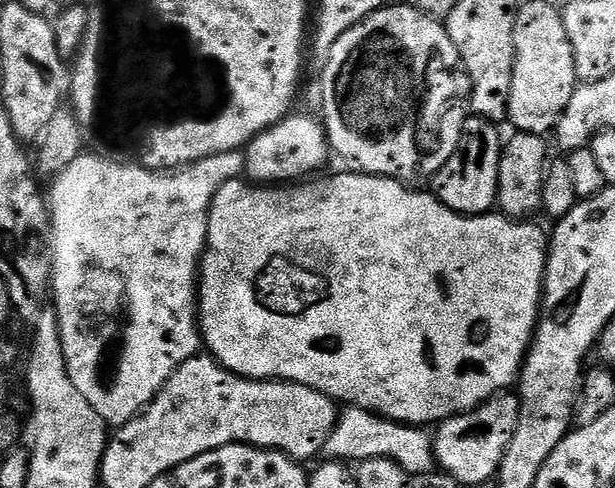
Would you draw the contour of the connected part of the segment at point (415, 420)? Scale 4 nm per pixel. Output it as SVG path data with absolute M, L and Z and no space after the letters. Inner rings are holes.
M343 171L333 177L321 176L319 179L308 179L303 183L292 183L287 187L265 187L260 183L249 183L244 179L228 181L214 195L212 209L208 213L208 244L204 247L204 256L200 263L198 274L198 324L200 336L207 352L215 357L224 368L236 373L239 377L247 377L253 381L292 381L296 385L305 385L344 407L365 409L377 413L379 417L386 417L389 421L398 421L406 425L417 427L435 426L447 417L459 413L469 413L477 409L483 401L488 401L501 391L508 391L517 384L520 370L524 368L524 359L528 356L528 349L532 346L532 336L536 333L536 323L540 319L540 299L544 291L544 268L548 262L549 238L538 226L532 225L528 219L513 219L505 217L499 212L485 213L479 217L465 217L462 213L455 213L436 200L431 192L415 193L415 188L405 187L401 182L393 181L391 177L371 177L365 173Z

